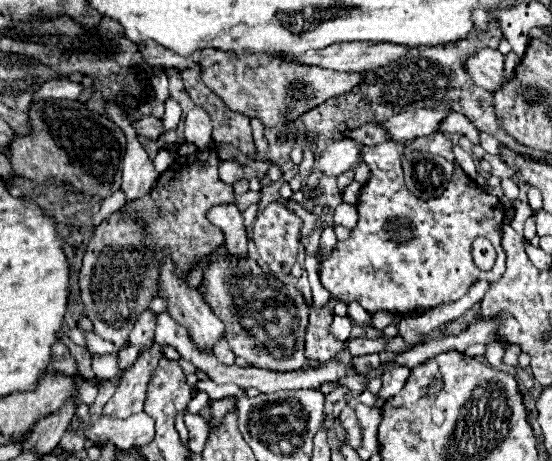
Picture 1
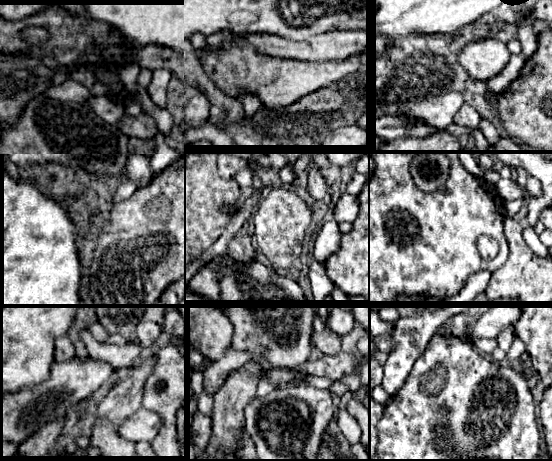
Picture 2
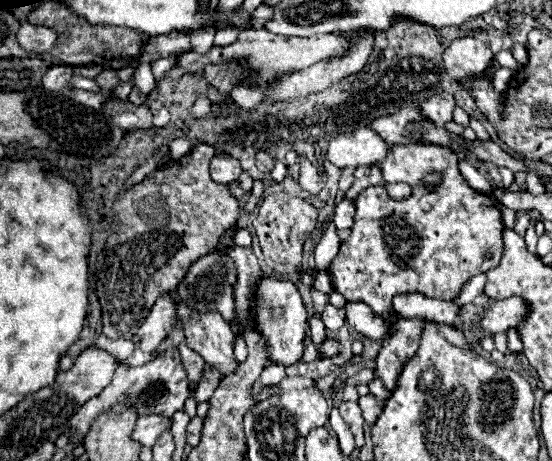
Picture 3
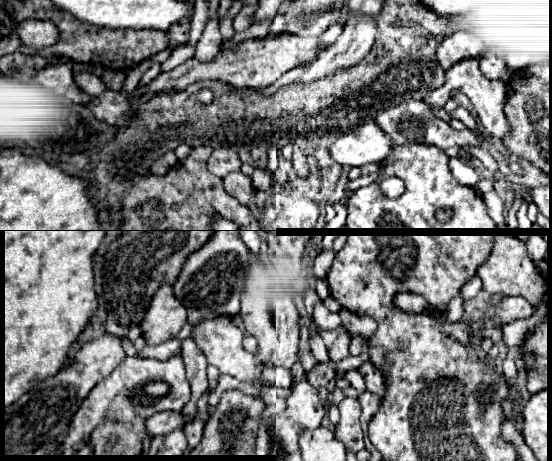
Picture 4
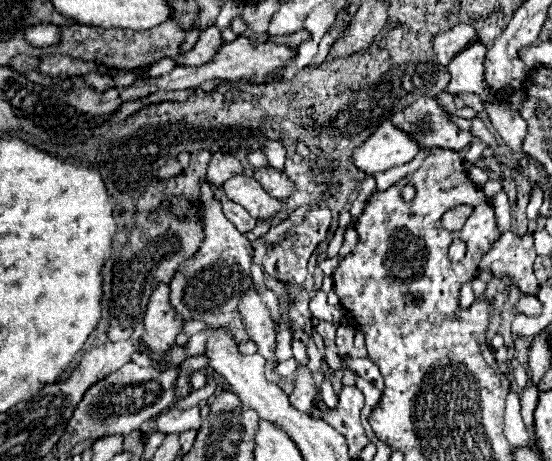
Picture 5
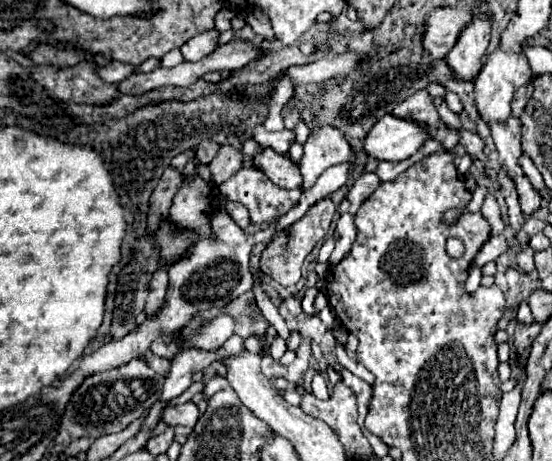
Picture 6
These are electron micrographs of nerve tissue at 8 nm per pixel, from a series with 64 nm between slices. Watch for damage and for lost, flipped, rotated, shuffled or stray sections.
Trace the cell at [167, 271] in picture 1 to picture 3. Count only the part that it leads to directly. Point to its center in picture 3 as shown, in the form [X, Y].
[209, 335]

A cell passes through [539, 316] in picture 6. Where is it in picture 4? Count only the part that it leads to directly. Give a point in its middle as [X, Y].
[513, 308]

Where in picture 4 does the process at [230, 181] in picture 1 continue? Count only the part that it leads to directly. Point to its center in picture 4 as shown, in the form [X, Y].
[222, 162]

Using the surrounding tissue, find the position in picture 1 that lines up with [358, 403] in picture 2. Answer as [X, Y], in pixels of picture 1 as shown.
[352, 406]

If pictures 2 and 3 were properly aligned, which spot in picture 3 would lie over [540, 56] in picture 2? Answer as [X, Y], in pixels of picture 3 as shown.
[529, 64]

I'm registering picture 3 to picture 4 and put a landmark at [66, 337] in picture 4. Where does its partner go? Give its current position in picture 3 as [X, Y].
[65, 347]

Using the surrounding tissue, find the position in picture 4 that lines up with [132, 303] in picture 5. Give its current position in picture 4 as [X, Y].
[133, 297]

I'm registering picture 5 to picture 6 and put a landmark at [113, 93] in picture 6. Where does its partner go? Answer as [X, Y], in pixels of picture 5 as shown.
[110, 98]

